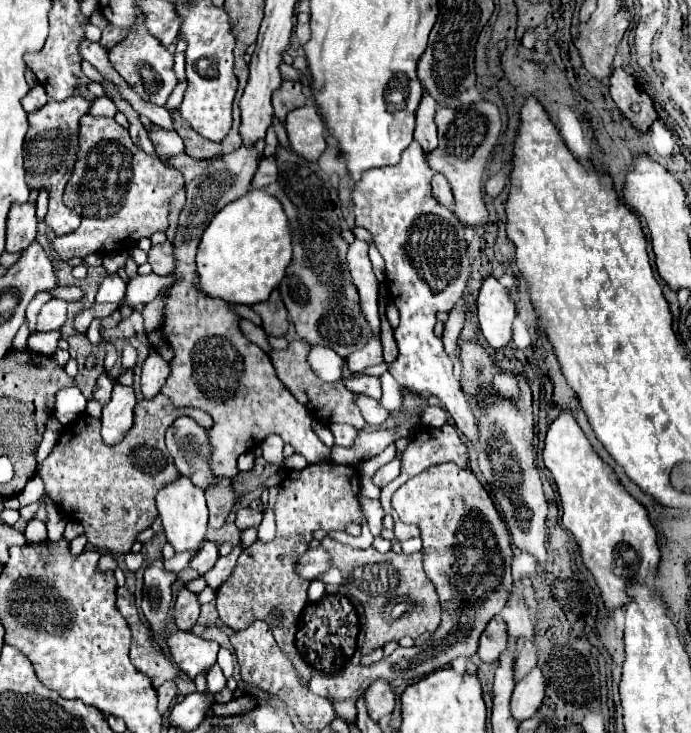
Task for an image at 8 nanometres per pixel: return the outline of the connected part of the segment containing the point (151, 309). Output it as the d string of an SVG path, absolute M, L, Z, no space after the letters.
M166 289L144 307L142 317L144 317L144 335L148 335L150 331L158 329L162 323L162 309L164 309L164 297L166 297Z

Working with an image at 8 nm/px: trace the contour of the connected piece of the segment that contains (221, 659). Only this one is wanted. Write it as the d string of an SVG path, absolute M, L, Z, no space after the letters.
M220 649L220 653L218 653L218 665L222 667L224 675L230 679L232 673L234 673L234 657L232 657L232 653L228 649Z

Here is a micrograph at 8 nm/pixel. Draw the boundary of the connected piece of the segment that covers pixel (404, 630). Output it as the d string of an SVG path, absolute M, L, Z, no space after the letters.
M330 537L320 541L332 559L332 567L342 571L342 587L354 597L366 613L366 637L362 645L362 653L370 653L372 649L384 647L388 641L400 641L402 637L418 639L422 633L434 633L440 625L440 601L434 585L424 575L422 569L422 553L414 555L396 555L392 551L378 553L374 547L368 549L352 549L344 543L338 543Z

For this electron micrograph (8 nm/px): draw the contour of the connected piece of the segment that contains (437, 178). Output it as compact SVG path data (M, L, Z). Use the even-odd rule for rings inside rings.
M434 173L434 177L432 177L432 195L434 195L436 201L440 201L444 207L452 209L454 197L452 197L452 191L450 191L450 183L448 183L448 179L444 179L444 175Z

